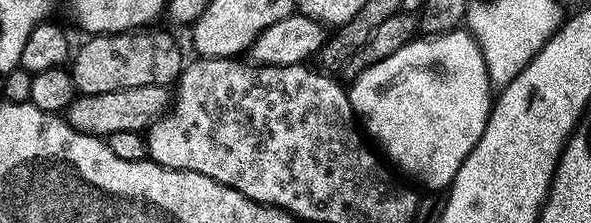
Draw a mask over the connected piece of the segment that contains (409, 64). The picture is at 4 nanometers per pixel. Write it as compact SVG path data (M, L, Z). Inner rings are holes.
M456 30L440 36L416 38L412 40L411 43L401 46L401 50L397 50L397 54L389 54L389 58L385 58L373 66L369 66L364 72L360 72L350 83L349 95L356 117L361 121L366 135L370 137L372 141L375 139L376 142L383 147L384 153L382 152L382 155L386 157L388 161L391 159L401 171L408 172L413 179L420 180L425 187L443 188L442 190L450 189L452 182L455 181L457 170L461 170L465 158L469 158L473 146L477 146L477 142L481 138L481 134L487 125L487 119L491 113L491 105L493 103L493 85L487 76L487 67L483 61L483 55L481 54L479 45L475 43L474 36L466 30Z

